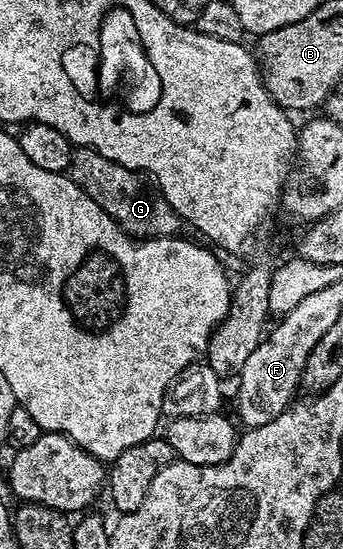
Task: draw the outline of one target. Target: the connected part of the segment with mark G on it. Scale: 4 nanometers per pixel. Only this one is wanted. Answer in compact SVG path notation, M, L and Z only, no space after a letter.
M77 148L67 175L132 239L154 240L160 236L176 236L179 232L177 227L182 227L181 217L150 177L111 162L95 150Z

